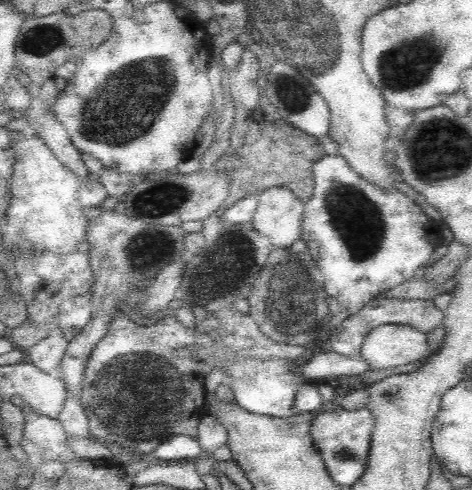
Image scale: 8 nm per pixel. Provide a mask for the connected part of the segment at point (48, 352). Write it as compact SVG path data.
M57 331L57 333L49 333L41 341L37 341L37 345L29 347L25 353L29 353L31 365L39 367L45 373L57 375L61 359L67 349L69 349L69 339Z

